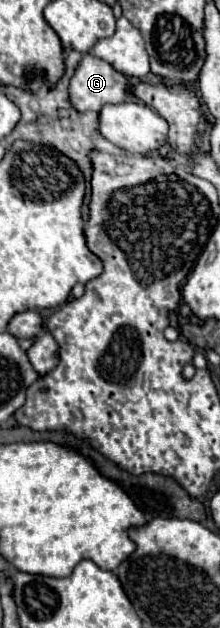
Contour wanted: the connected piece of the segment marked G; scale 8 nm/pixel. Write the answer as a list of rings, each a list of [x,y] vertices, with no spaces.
[[[86,54],[74,74],[74,78],[70,80],[70,100],[76,106],[76,110],[80,112],[100,112],[104,104],[120,104],[130,96],[130,84],[128,84],[128,76],[124,76],[122,72],[114,70],[108,62]]]

